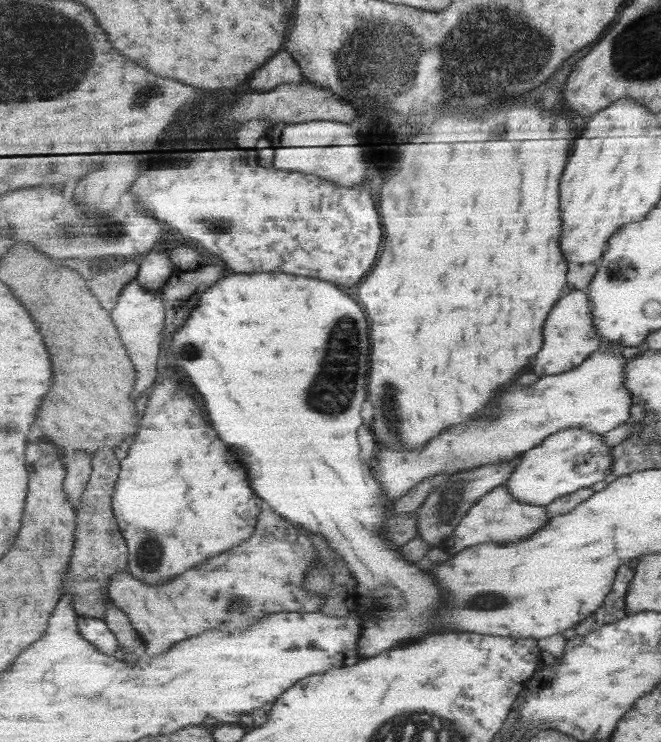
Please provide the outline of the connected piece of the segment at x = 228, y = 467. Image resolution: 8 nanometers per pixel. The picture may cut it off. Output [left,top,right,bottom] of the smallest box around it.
[113,266,263,584]

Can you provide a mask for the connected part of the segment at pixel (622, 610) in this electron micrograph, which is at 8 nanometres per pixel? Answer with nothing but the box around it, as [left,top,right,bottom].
[577,564,636,636]

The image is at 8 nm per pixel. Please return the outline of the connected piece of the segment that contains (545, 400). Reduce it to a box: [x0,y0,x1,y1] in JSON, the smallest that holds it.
[375,345,633,504]

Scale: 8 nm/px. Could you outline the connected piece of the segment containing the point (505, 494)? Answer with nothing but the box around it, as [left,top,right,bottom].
[447,487,550,552]

